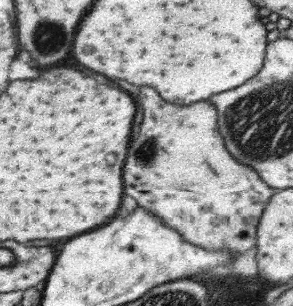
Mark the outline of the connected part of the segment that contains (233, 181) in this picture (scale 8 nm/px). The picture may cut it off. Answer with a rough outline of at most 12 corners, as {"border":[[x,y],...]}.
{"border":[[139,87],[125,193],[207,251],[252,247],[277,192],[209,101]]}

